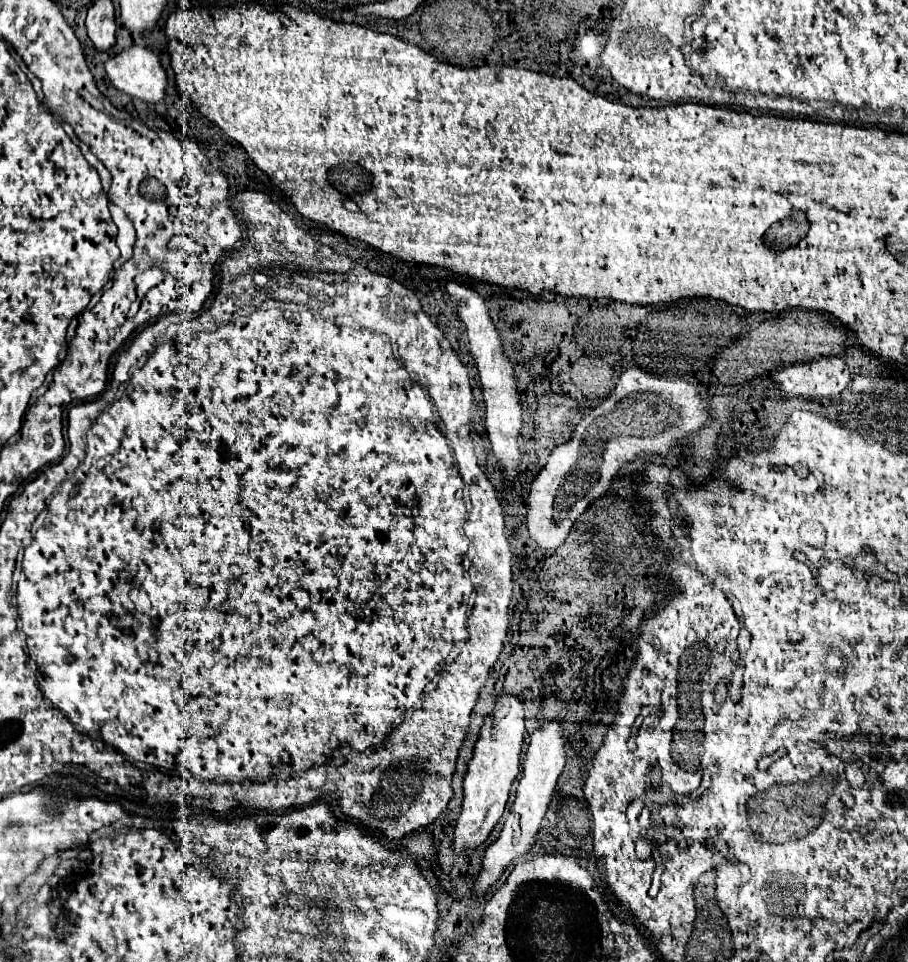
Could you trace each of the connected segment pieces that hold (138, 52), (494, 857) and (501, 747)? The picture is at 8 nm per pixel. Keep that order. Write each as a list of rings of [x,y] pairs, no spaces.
[[[129,46],[105,62],[111,84],[145,102],[161,102],[167,88],[167,74],[155,52],[143,46]]]
[[[543,722],[543,726],[531,734],[531,742],[527,748],[525,764],[523,764],[523,776],[521,776],[521,780],[517,784],[517,792],[515,792],[515,802],[503,822],[503,830],[501,830],[499,838],[487,848],[485,858],[483,858],[483,868],[475,880],[473,894],[477,896],[479,902],[483,902],[487,888],[493,886],[501,878],[501,874],[507,870],[507,866],[513,860],[527,856],[531,852],[531,848],[535,846],[541,830],[541,820],[549,808],[549,802],[551,802],[551,796],[555,790],[555,782],[557,782],[563,766],[565,766],[565,750],[563,750],[563,740],[561,740],[561,724],[559,722]]]
[[[501,696],[497,700],[493,714],[485,718],[481,736],[475,744],[475,752],[473,752],[475,758],[469,760],[469,770],[463,780],[465,798],[453,832],[453,846],[458,850],[458,856],[466,848],[477,848],[479,844],[483,844],[493,832],[499,818],[503,816],[505,804],[509,800],[511,784],[519,774],[519,756],[521,756],[521,744],[525,734],[523,714],[525,714],[525,706],[517,696]]]

